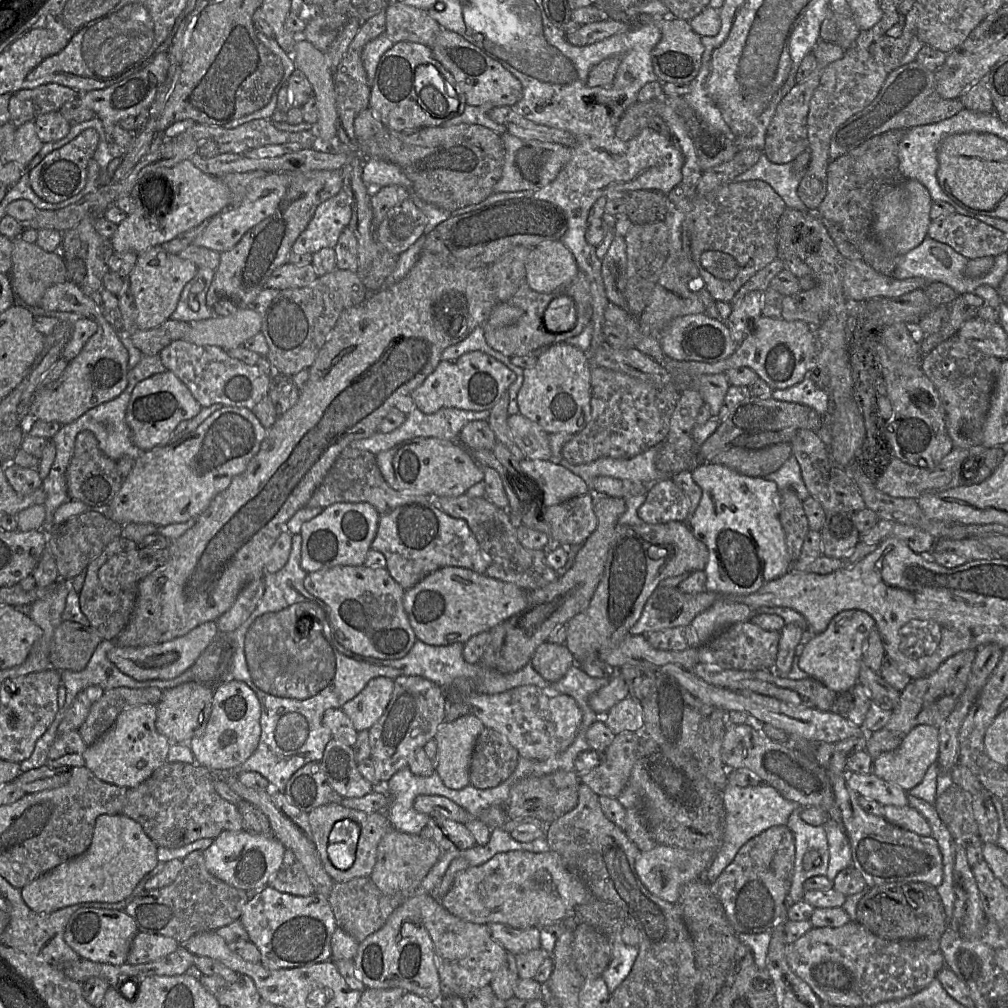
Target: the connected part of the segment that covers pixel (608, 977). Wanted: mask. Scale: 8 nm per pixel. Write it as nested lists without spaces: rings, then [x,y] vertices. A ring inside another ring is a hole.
[[[619,939],[611,940],[612,957],[602,973],[608,991],[612,994],[632,969],[638,954],[637,946],[624,944]]]

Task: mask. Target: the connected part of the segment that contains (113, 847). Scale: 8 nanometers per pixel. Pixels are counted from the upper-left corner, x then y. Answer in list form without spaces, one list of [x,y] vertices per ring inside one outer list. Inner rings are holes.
[[[124,814],[101,815],[96,819],[89,848],[24,886],[22,898],[32,911],[43,914],[81,902],[120,902],[156,867],[159,862],[157,849],[135,820]]]

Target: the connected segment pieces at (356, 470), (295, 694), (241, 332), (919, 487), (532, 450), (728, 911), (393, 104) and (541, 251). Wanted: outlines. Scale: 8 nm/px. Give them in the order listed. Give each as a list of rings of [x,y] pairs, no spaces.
[[[347,447],[338,456],[322,483],[307,502],[306,507],[326,508],[335,503],[363,502],[371,504],[381,516],[408,503],[433,504],[433,498],[434,497],[410,494],[393,489],[383,478],[374,454],[369,451]]]
[[[294,534],[292,536],[292,547],[287,563],[275,573],[264,574],[265,589],[263,596],[250,616],[233,632],[228,634],[222,634],[229,641],[229,644],[233,647],[233,656],[228,670],[228,678],[240,680],[246,683],[256,694],[260,704],[260,739],[258,746],[254,753],[239,767],[230,772],[219,772],[215,774],[225,774],[237,776],[243,772],[257,772],[261,774],[269,782],[271,790],[283,792],[287,782],[291,776],[303,765],[309,762],[319,762],[322,759],[324,749],[332,738],[330,730],[322,723],[322,717],[326,710],[331,708],[341,708],[345,702],[356,696],[374,677],[384,676],[394,680],[399,676],[421,676],[433,683],[442,687],[447,687],[454,679],[458,677],[471,678],[476,685],[476,691],[481,693],[481,687],[477,685],[477,677],[481,677],[481,664],[469,664],[463,658],[463,643],[454,643],[451,645],[433,646],[428,645],[420,640],[416,640],[410,651],[400,659],[376,659],[373,657],[365,657],[352,653],[343,646],[341,646],[333,637],[332,628],[327,618],[327,606],[320,599],[311,595],[304,587],[304,578],[307,572],[301,567],[301,546],[302,537],[301,534]]]
[[[239,308],[238,311],[230,316],[215,316],[190,322],[190,330],[183,337],[183,340],[199,346],[217,346],[225,351],[242,346],[242,344],[261,332],[262,316],[248,308]]]
[[[982,445],[967,448],[954,447],[941,461],[932,468],[921,468],[893,457],[884,473],[875,480],[874,484],[880,491],[892,496],[918,499],[923,493],[929,491],[945,491],[960,485],[968,485],[961,480],[960,470],[962,464],[969,458],[981,455],[986,450]]]
[[[520,413],[510,415],[507,425],[513,441],[525,458],[551,460],[549,434],[541,426]]]
[[[786,825],[768,828],[748,840],[737,852],[733,861],[711,883],[713,893],[721,902],[725,914],[737,933],[757,934],[772,929],[787,919],[789,892],[792,885],[795,861],[795,838]]]
[[[407,41],[393,43],[380,58],[370,88],[369,108],[387,129],[402,132],[406,129],[440,127],[445,121],[463,113],[464,109],[443,117],[443,115],[423,112],[416,101],[414,90],[415,70],[423,64],[435,66],[444,81],[454,79],[453,75],[434,58],[431,48],[420,43]]]
[[[559,240],[531,249],[525,262],[526,282],[540,293],[551,293],[573,281],[579,268],[571,251]]]

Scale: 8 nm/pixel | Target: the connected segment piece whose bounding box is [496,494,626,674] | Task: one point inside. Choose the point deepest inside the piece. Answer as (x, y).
(548, 607)

